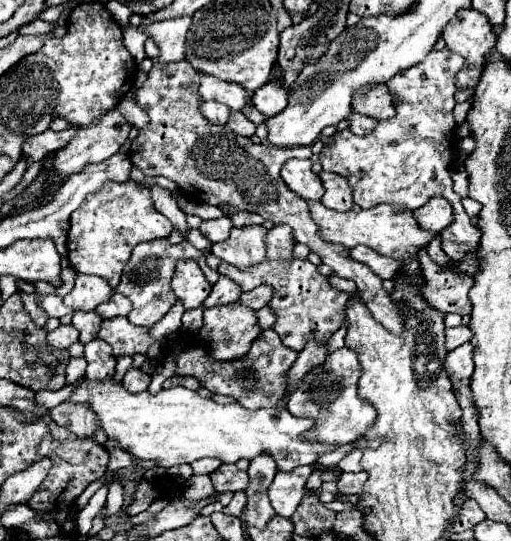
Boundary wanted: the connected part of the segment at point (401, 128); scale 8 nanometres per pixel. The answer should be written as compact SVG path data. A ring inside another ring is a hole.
M450 50L428 54L424 62L398 72L388 80L394 98L396 116L380 120L372 134L356 136L350 130L334 134L332 144L324 144L320 152L322 168L348 178L354 190L354 202L360 208L374 208L378 204L394 204L416 210L434 196L444 196L454 206L454 222L444 230L442 250L460 264L464 256L478 248L482 232L470 224L470 216L460 204L460 196L452 190L452 132L456 128L452 110L456 106L454 76L464 66L464 58Z

